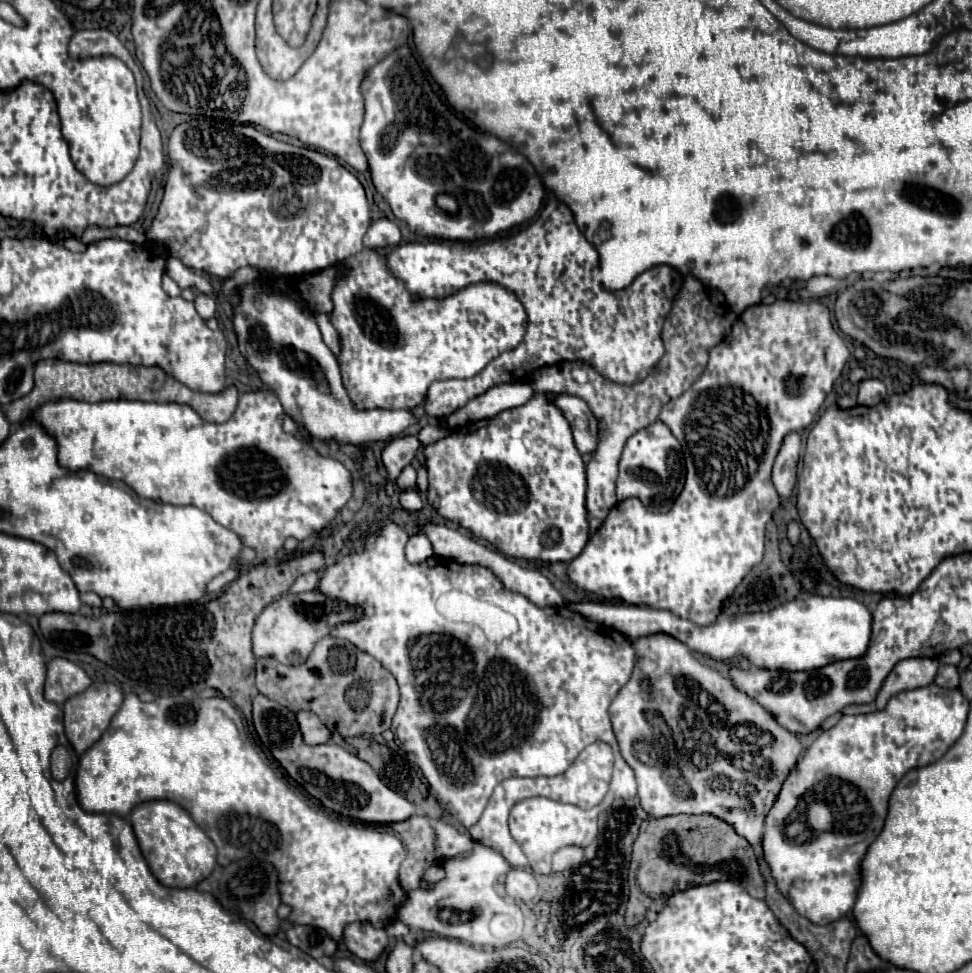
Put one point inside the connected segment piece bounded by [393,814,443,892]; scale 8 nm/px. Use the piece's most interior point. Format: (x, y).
(417, 835)

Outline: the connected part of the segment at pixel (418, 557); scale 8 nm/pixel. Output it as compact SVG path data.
M413 534L413 536L409 536L405 554L407 554L407 560L409 562L419 564L419 562L423 562L423 560L427 560L427 558L433 556L433 546L431 546L431 542L429 542L427 536Z

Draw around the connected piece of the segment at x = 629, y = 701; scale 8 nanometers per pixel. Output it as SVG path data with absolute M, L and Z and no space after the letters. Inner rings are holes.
M651 634L629 638L629 642L637 652L637 664L629 682L611 702L609 718L619 740L621 756L635 772L641 806L653 818L671 814L713 814L729 822L761 856L759 838L763 836L765 816L773 806L783 780L797 764L803 746L795 734L779 726L761 704L737 690L729 678L701 664L677 638L669 634ZM707 734L711 736L711 748L715 750L715 760L711 764Z

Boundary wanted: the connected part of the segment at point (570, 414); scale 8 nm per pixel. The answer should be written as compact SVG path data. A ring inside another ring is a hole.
M557 396L553 400L561 408L563 416L569 420L575 446L581 454L591 454L597 448L597 420L589 406L577 396Z

